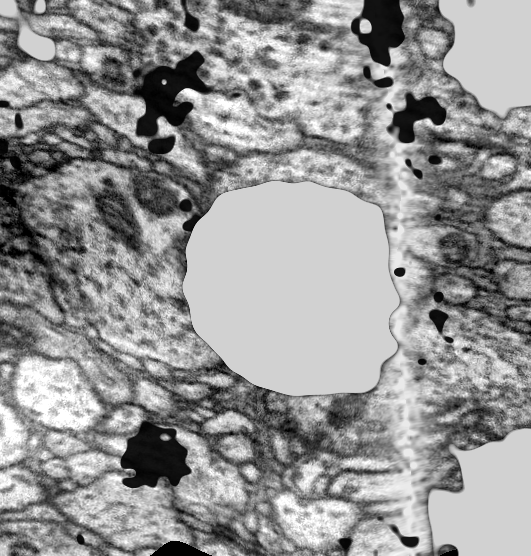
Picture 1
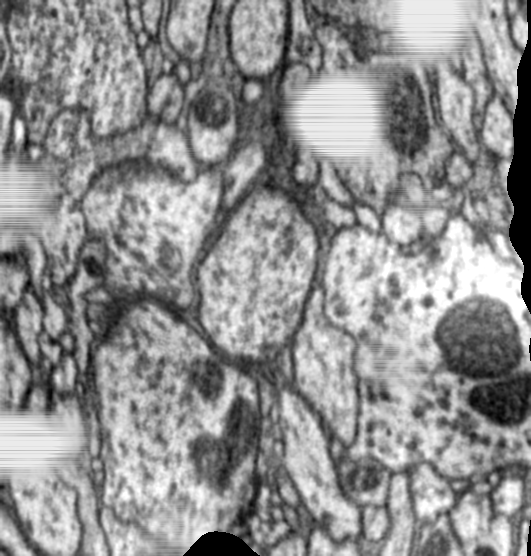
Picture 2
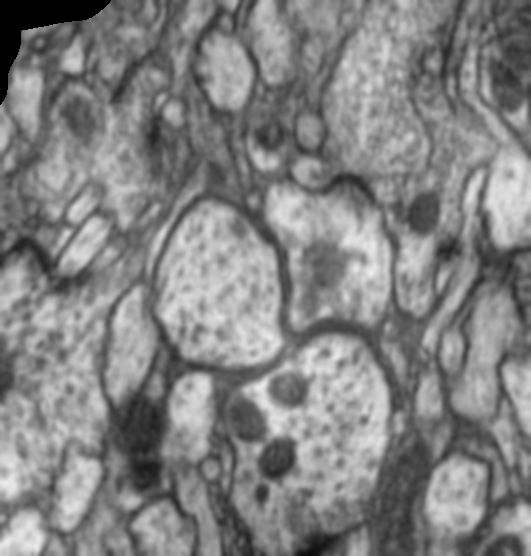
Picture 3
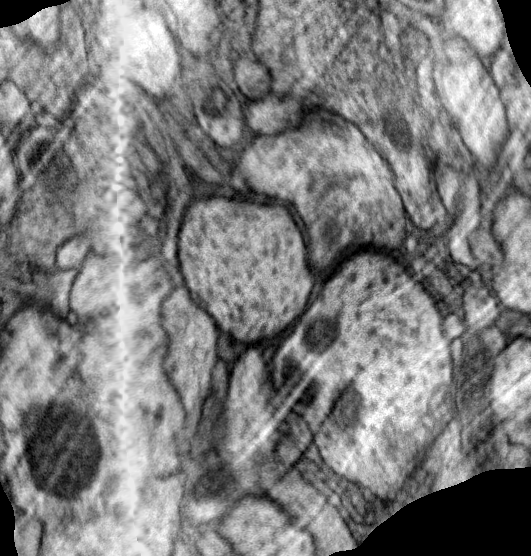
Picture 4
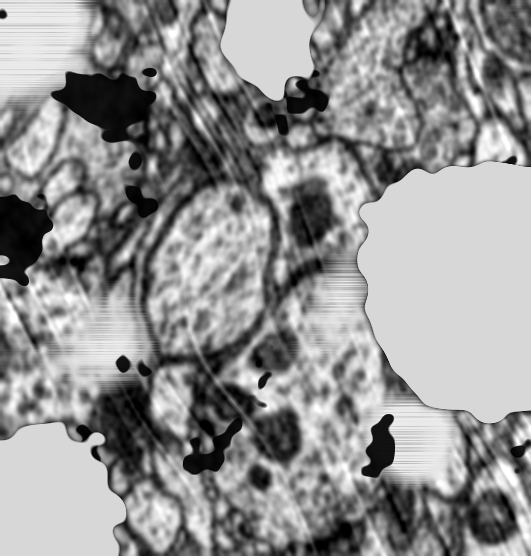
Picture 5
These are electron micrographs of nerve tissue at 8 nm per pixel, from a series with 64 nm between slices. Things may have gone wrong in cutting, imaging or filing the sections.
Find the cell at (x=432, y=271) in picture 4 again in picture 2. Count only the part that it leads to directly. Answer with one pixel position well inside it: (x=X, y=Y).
(x=64, y=380)

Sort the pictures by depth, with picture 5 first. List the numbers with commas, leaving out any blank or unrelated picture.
5, 3, 4, 1, 2

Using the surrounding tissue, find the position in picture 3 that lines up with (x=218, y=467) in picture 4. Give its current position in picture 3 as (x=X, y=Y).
(x=145, y=465)

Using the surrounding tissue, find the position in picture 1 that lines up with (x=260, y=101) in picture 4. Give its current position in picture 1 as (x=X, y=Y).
(x=427, y=280)

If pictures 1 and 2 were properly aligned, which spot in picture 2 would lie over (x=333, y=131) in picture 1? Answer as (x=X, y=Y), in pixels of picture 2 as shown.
(x=335, y=256)

